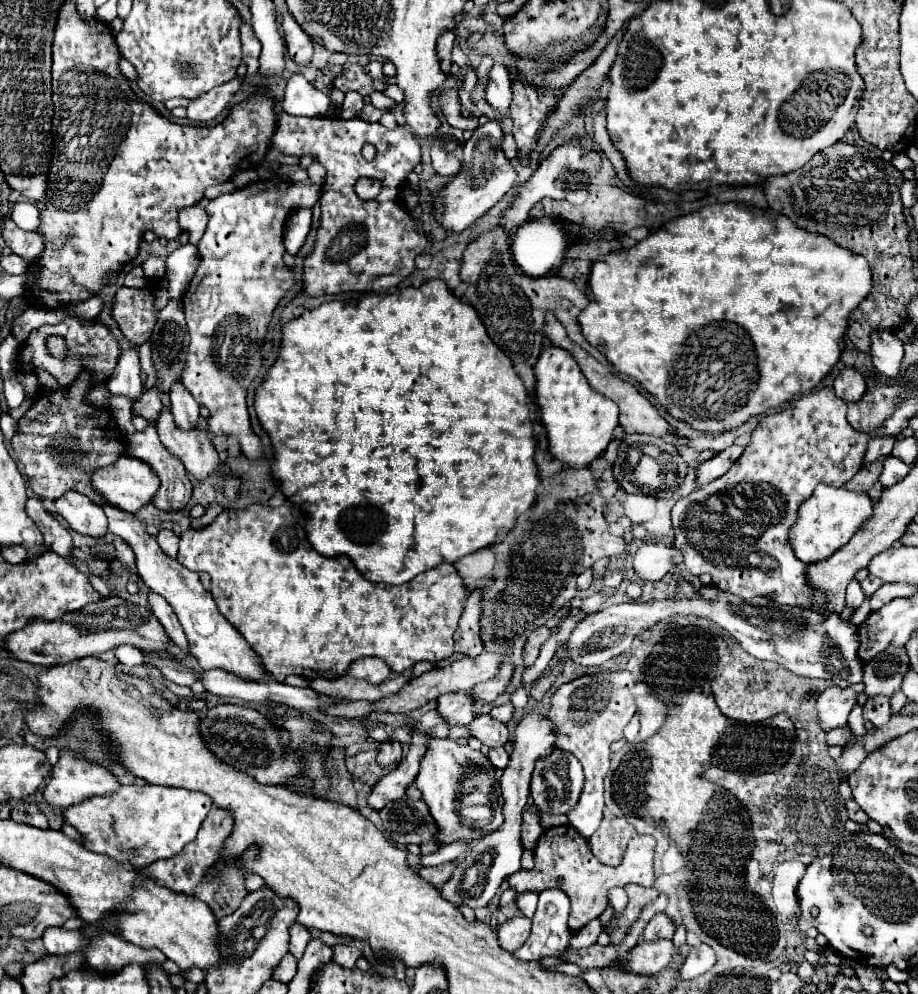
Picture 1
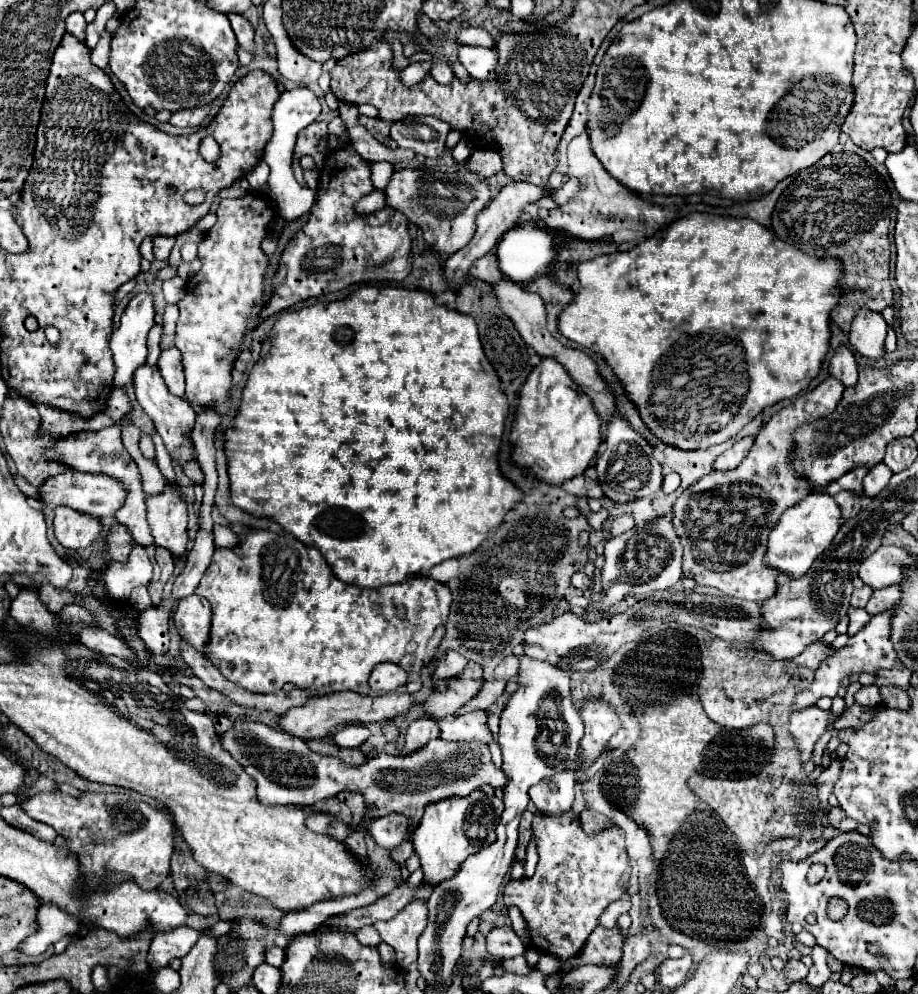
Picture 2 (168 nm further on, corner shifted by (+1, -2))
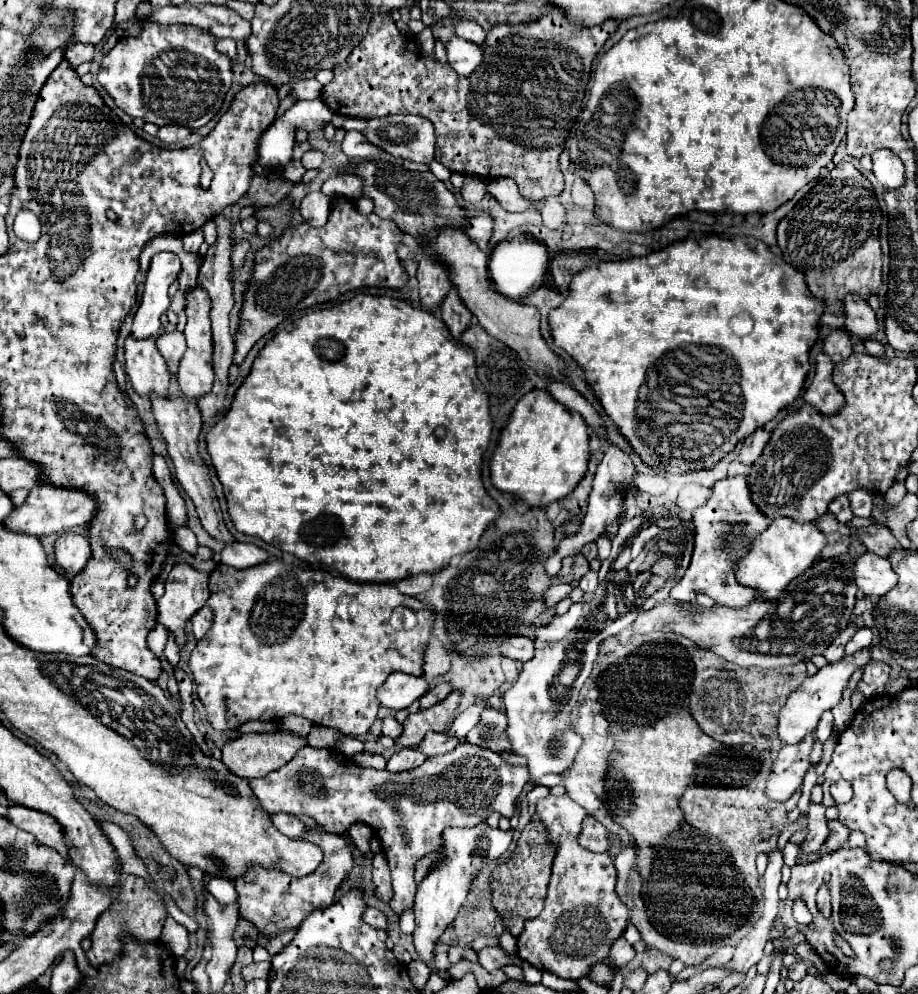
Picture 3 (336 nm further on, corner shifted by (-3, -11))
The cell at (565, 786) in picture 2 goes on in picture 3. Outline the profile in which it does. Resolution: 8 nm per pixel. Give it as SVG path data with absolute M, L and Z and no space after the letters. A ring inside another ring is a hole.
M534 787L530 793L528 793L528 809L531 816L536 812L536 801L546 797L548 795L548 789L546 787Z

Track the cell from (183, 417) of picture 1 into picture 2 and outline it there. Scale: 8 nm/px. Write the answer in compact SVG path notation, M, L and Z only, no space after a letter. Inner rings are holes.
M168 348L162 352L158 360L158 370L168 386L168 390L174 396L184 396L184 372L182 372L182 362L180 362L180 350L178 348Z

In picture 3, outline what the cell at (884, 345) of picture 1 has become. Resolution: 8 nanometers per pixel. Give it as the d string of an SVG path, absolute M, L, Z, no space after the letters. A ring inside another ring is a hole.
M846 295L842 301L844 301L844 317L846 317L844 327L852 335L858 335L860 339L872 337L878 329L878 321L872 307L860 295Z

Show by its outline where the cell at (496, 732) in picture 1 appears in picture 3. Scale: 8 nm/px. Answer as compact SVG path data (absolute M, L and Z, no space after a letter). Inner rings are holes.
M428 733L418 745L418 751L422 751L426 757L436 757L452 751L452 747L458 745L458 739L448 737L446 733Z

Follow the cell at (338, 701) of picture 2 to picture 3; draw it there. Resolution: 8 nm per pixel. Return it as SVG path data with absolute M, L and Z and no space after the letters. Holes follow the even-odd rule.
M276 731L276 733L248 733L240 739L226 741L224 745L224 765L242 779L266 777L270 771L276 771L284 763L288 763L300 747L306 745L306 739L294 737L290 731Z

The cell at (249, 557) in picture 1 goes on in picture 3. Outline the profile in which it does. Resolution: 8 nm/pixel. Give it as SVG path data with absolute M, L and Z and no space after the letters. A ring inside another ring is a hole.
M270 559L268 563L262 563L258 567L250 567L250 569L230 569L220 565L216 569L216 573L220 575L220 581L216 583L218 591L212 591L208 605L214 611L214 623L210 627L210 631L198 641L196 649L192 651L190 657L190 669L194 673L194 683L196 683L196 693L198 699L202 701L208 721L216 731L226 731L226 729L238 729L240 725L244 725L246 721L282 721L288 715L302 715L308 721L312 721L314 725L324 725L324 727L332 727L344 735L352 735L352 737L360 737L366 735L372 727L372 723L376 721L376 713L380 707L380 701L376 697L376 689L384 683L384 679L394 672L403 672L410 675L422 675L422 665L424 665L424 651L426 651L426 643L432 635L432 625L434 625L434 615L422 607L420 601L416 601L414 597L402 595L394 585L386 585L386 583L374 583L374 585L360 585L360 583L350 583L346 579L334 577L330 579L330 575L326 571L314 571L314 569L300 569L294 565L286 565L280 559ZM326 581L332 581L332 589L328 589ZM396 607L408 607L418 615L418 625L412 631L396 631L390 625L390 613Z

